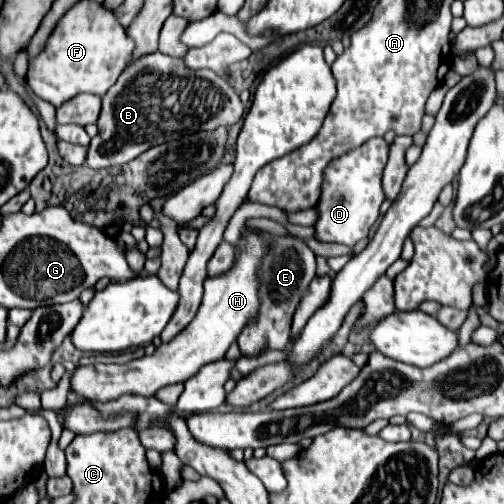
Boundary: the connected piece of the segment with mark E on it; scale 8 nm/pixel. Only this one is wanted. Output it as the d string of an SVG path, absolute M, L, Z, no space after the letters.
M272 234L274 236L274 252L262 260L262 288L260 300L262 306L258 308L258 320L250 324L250 328L242 330L242 336L238 336L238 346L244 356L254 356L264 352L266 348L282 350L286 348L290 340L290 324L294 310L298 308L302 296L308 290L308 284L316 276L316 256L310 250L310 246L304 242L304 238L298 238L294 234Z

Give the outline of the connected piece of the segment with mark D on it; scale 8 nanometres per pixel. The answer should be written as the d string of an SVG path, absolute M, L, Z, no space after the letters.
M370 138L366 144L354 148L346 156L340 156L326 168L322 196L316 204L318 220L314 222L314 238L318 242L336 242L344 246L354 246L358 240L366 238L370 228L380 216L380 204L384 202L382 190L382 170L388 160L388 142L384 138Z

